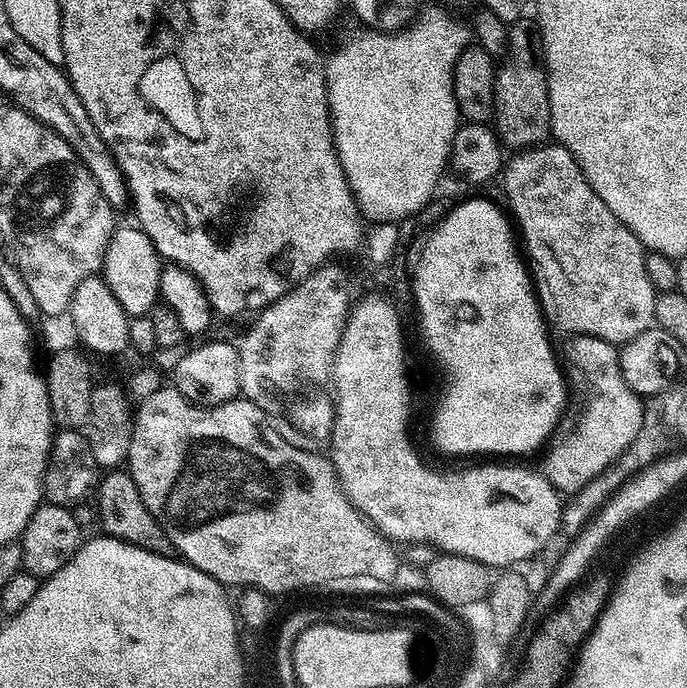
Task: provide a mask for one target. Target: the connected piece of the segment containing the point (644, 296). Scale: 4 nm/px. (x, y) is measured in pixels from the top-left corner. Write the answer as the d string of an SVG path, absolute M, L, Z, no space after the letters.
M545 142L537 144L535 147L526 148L515 153L516 156L512 161L505 163L502 168L502 181L504 180L504 196L508 199L507 207L510 212L518 212L522 218L522 222L526 226L528 232L524 236L530 236L532 240L542 240L546 244L550 244L554 248L552 256L554 260L558 260L560 264L560 272L562 276L566 276L566 284L572 292L572 296L568 294L568 300L574 300L574 304L566 304L566 318L554 318L551 325L555 331L569 332L569 337L577 336L593 336L594 338L602 338L606 342L623 346L629 344L634 338L638 338L638 334L642 334L648 328L653 327L656 322L654 314L654 306L656 305L656 297L658 295L656 288L650 282L650 277L646 274L646 249L641 240L639 240L633 232L629 230L625 224L619 220L614 214L614 210L610 210L610 206L606 206L606 202L602 202L602 198L598 198L598 194L594 194L594 190L590 186L590 182L586 182L586 174L582 174L582 170L578 166L578 162L570 154L570 150L566 150L561 144L555 142Z

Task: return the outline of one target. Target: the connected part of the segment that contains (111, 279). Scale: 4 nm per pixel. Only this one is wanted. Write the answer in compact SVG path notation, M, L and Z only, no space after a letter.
M120 226L113 231L104 251L102 269L106 286L110 286L114 298L118 298L118 306L122 306L122 310L129 318L149 315L153 311L151 308L158 304L162 267L162 257L158 254L154 242L150 242L150 238L140 227L131 227Z

